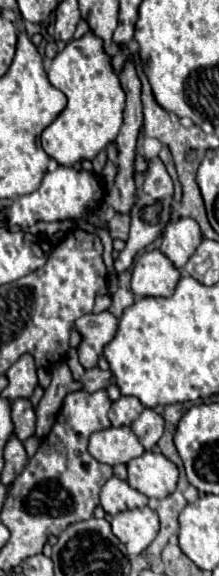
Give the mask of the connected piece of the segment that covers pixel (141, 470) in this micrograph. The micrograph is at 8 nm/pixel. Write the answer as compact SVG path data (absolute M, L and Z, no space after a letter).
M144 452L128 462L128 484L148 498L166 498L176 490L178 468L160 452Z

